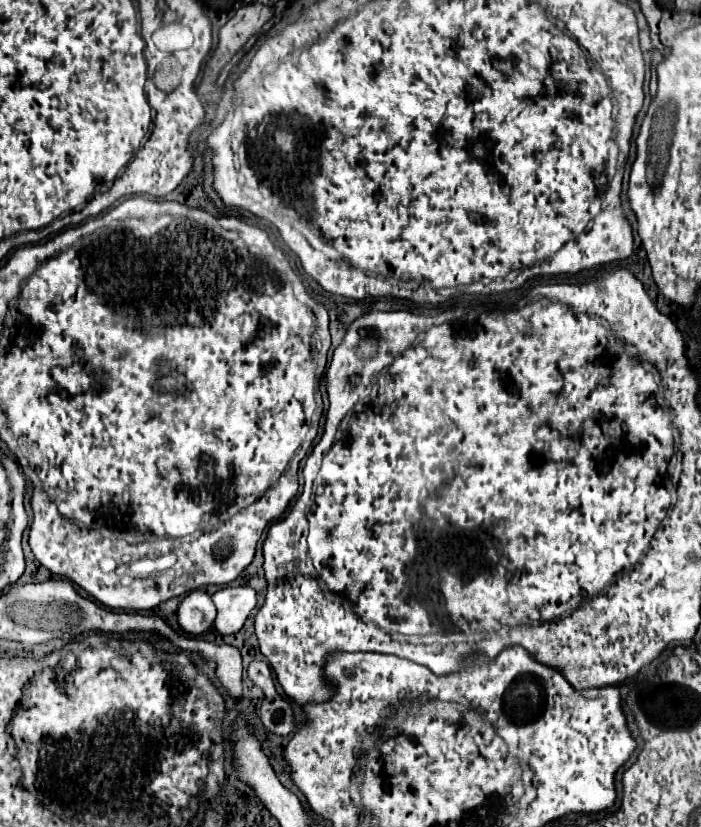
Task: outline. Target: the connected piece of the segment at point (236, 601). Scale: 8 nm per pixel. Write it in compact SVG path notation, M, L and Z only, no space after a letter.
M224 587L212 595L218 609L214 629L220 635L238 633L256 607L256 591L252 587Z

